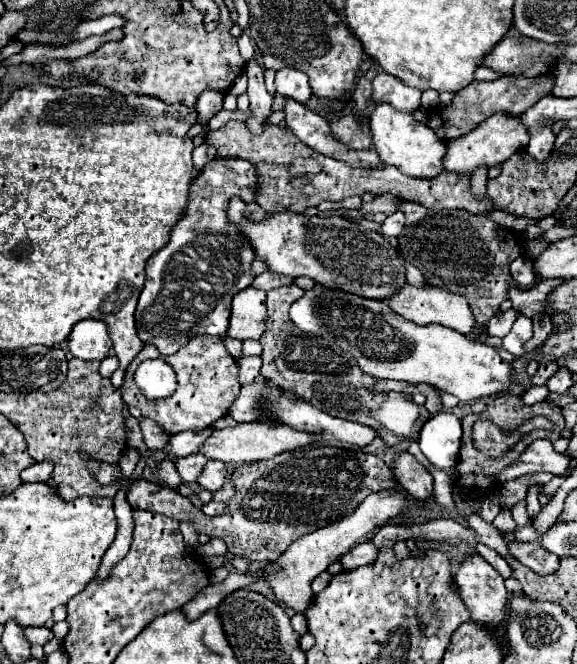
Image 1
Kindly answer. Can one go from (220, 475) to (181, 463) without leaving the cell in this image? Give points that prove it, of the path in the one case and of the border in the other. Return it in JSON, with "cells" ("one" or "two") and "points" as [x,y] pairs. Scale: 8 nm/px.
{"cells":"two","points":[[196,482],[196,479],[198,479],[200,473],[202,473],[204,465],[209,460]]}

